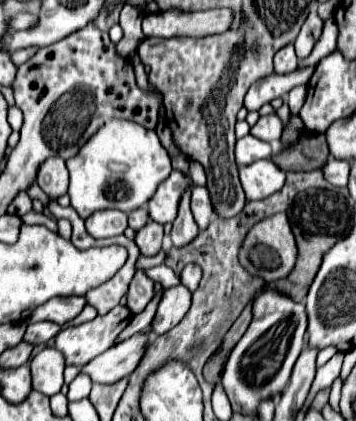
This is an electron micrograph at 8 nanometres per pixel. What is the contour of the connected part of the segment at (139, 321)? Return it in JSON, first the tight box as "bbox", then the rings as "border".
{"bbox":[120,290,164,340],"border":[[[164,290],[156,292],[156,294],[154,294],[154,298],[152,298],[152,302],[148,304],[148,308],[144,308],[140,314],[136,314],[136,316],[132,318],[132,322],[130,322],[128,330],[124,330],[124,336],[120,336],[120,340],[130,338],[132,334],[138,334],[138,332],[142,332],[146,326],[150,326],[150,322],[152,322],[152,318],[154,318],[154,314],[156,314],[156,308],[158,308],[158,302],[160,302],[162,292],[164,292]]]}

